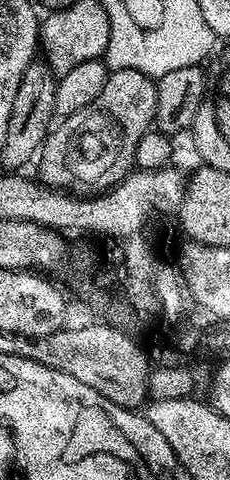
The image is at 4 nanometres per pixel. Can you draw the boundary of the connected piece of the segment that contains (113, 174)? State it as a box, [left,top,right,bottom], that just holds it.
[36,69,156,193]

